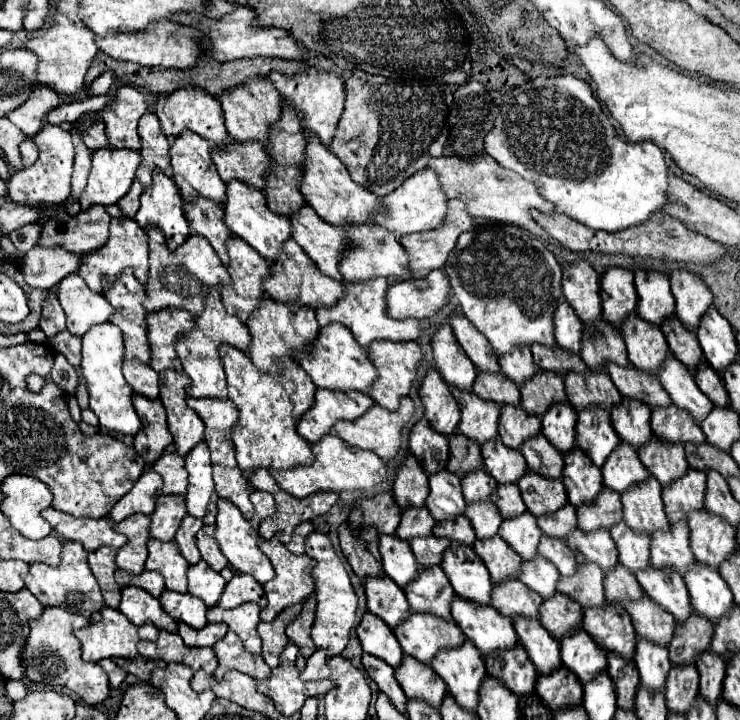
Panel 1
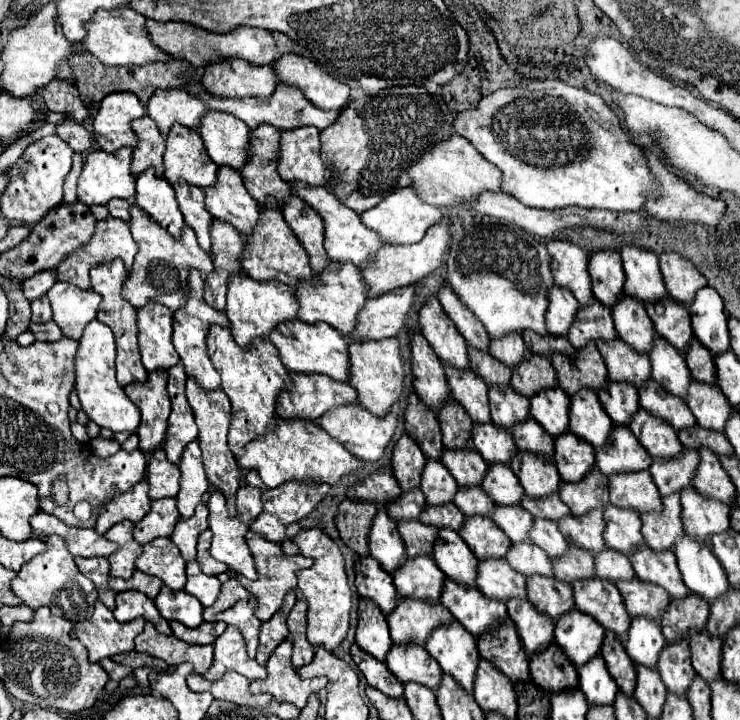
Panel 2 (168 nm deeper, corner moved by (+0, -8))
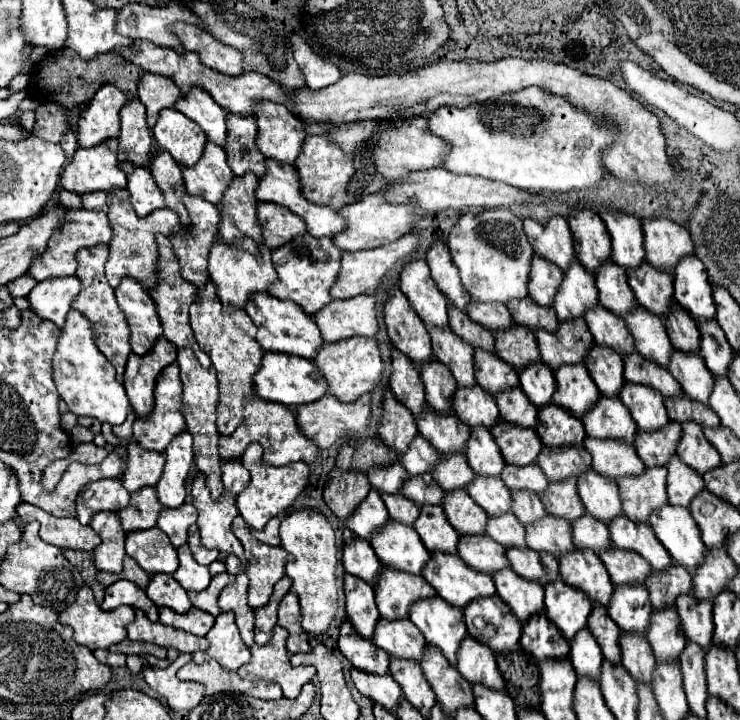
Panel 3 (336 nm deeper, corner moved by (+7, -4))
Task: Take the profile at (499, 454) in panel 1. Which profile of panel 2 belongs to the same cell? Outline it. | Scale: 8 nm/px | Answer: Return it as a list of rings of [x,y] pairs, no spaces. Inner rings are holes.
[[[473,424],[473,444],[487,464],[509,466],[517,454],[511,432],[495,428],[493,424]]]

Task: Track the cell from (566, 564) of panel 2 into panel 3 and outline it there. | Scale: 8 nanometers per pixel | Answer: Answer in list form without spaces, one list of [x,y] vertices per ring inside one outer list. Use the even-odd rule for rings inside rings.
[[[544,516],[544,520],[536,520],[536,524],[528,524],[526,528],[526,544],[538,552],[552,552],[560,556],[564,552],[572,552],[572,526],[568,520],[560,520],[556,516]]]

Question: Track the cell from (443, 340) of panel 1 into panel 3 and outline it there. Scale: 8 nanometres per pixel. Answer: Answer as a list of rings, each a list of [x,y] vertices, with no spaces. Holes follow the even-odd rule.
[[[424,258],[404,264],[400,272],[400,290],[408,296],[412,308],[424,322],[430,322],[434,326],[448,326],[448,302],[436,288],[436,282],[432,280]]]

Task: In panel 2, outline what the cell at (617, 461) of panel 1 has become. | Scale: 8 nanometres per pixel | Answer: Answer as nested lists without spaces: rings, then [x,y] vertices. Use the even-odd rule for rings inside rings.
[[[613,426],[607,448],[597,450],[595,466],[599,468],[599,472],[611,478],[615,474],[649,470],[651,462],[653,460],[649,460],[647,452],[639,444],[639,440],[635,440],[629,426]]]

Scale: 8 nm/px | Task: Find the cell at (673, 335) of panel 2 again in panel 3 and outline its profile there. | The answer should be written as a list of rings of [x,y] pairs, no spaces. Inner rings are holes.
[[[648,262],[640,264],[636,272],[628,272],[628,284],[636,294],[638,304],[650,312],[664,316],[672,304],[672,282],[674,278],[668,272],[656,272]]]

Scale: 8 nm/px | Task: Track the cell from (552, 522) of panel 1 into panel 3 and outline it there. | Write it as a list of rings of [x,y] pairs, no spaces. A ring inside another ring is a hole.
[[[506,464],[500,478],[504,480],[504,484],[510,490],[526,488],[526,490],[534,490],[536,494],[540,494],[548,486],[548,480],[546,480],[546,476],[538,464],[528,464],[528,466]]]

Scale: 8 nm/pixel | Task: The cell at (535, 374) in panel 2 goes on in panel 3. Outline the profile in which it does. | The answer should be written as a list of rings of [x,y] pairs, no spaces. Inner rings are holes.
[[[516,324],[508,328],[508,332],[496,332],[496,354],[516,370],[540,360],[534,332],[528,332],[528,328],[516,328]]]

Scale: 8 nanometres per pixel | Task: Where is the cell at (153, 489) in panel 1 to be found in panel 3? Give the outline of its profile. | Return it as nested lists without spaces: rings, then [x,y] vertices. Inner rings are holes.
[[[106,478],[92,484],[86,484],[76,498],[76,518],[80,524],[88,524],[90,518],[100,510],[118,512],[126,508],[130,494],[124,490],[118,478]]]

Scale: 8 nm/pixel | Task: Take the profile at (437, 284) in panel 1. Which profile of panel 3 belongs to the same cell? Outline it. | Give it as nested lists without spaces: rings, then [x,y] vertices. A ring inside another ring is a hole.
[[[356,296],[332,300],[314,316],[326,342],[338,342],[352,336],[376,336],[378,322],[374,314],[374,296]]]

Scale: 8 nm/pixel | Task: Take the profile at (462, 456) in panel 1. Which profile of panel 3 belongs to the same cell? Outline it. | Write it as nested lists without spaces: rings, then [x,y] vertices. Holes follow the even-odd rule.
[[[436,358],[420,368],[422,382],[426,386],[426,402],[436,412],[450,412],[452,410],[452,396],[456,392],[456,380],[452,380],[452,372],[444,368]]]

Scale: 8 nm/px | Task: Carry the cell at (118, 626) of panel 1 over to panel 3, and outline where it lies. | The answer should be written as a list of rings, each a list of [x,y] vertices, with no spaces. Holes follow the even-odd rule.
[[[82,586],[80,592],[76,594],[76,600],[68,606],[68,610],[62,610],[58,614],[58,622],[60,624],[68,624],[74,628],[74,640],[90,650],[96,648],[110,648],[112,644],[118,644],[120,640],[126,638],[126,626],[134,620],[134,608],[132,606],[120,606],[112,612],[102,610],[96,600],[94,594],[88,586]]]

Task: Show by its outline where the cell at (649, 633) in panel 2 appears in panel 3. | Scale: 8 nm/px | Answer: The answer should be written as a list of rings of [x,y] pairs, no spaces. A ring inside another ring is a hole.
[[[614,588],[612,604],[608,604],[608,614],[624,632],[646,632],[652,614],[648,590]]]

